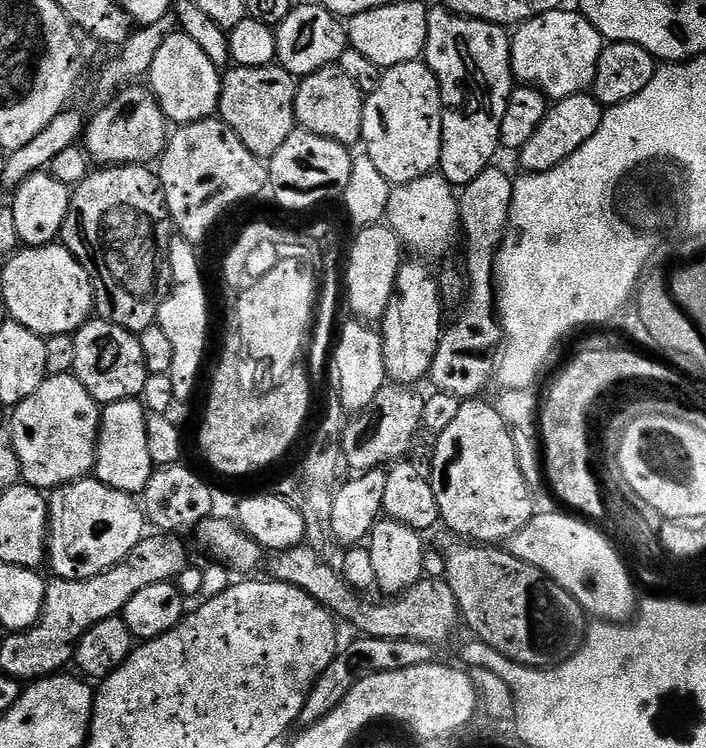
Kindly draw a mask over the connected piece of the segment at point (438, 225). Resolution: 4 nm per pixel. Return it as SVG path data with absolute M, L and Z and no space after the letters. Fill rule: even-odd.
M439 174L395 185L389 194L386 223L395 230L401 245L420 258L445 257L457 247L456 239L459 241L462 236L457 193L447 178Z

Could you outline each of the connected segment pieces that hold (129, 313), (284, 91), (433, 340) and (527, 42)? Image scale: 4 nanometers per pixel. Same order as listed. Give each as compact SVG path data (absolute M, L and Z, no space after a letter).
M117 164L115 166L100 166L89 172L88 177L81 184L75 185L72 192L72 205L68 207L62 233L64 247L72 251L76 261L87 270L89 278L92 279L95 315L101 320L109 320L137 334L149 328L150 325L157 323L160 314L160 303L164 301L164 297L168 295L172 287L172 267L168 255L174 239L174 229L168 214L168 207L164 201L164 191L160 189L160 177L153 169L152 172L150 169L151 167L142 164Z
M276 64L261 68L232 66L223 73L220 81L219 119L225 120L242 138L246 150L261 158L271 158L282 147L282 142L290 138L298 125L296 122L297 77Z
M408 259L400 265L396 289L390 298L390 306L386 306L383 320L379 321L378 331L384 339L389 381L416 386L423 376L425 379L431 373L434 354L446 327L446 315L440 301L439 282L433 269L428 269L423 259Z
M557 10L530 18L511 33L512 74L521 85L536 88L555 102L588 92L606 43L600 31L579 11Z

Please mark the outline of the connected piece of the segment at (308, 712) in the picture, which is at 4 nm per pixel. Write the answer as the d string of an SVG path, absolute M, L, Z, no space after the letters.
M361 635L353 644L348 644L339 649L330 666L322 670L322 674L316 679L316 687L304 700L304 705L300 711L299 723L307 726L326 718L330 710L350 694L350 690L362 678L373 676L379 672L393 672L394 670L406 670L410 666L422 666L431 664L437 659L437 649L433 645L422 641L404 641L394 638L376 638Z

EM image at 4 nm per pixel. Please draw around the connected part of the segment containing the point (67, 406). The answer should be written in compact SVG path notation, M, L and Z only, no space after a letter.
M75 375L48 376L21 404L11 409L12 441L18 450L18 462L22 462L23 483L41 490L61 488L75 480L82 480L93 475L96 466L96 442L100 439L101 405L88 393L86 386Z

